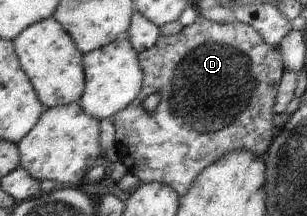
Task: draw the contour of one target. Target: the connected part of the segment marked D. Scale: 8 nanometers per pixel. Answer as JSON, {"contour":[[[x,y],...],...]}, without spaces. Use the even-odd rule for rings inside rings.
{"contour":[[[201,16],[197,20],[197,23],[183,28],[176,35],[169,37],[161,36],[153,49],[140,52],[139,57],[141,59],[141,67],[145,71],[145,84],[137,100],[127,109],[112,116],[112,122],[116,130],[115,147],[117,149],[117,156],[128,169],[128,172],[139,178],[140,183],[170,185],[182,197],[190,192],[193,184],[204,172],[204,169],[221,161],[224,157],[230,156],[230,153],[249,150],[252,154],[257,154],[258,158],[262,158],[269,152],[269,148],[273,145],[274,141],[274,131],[272,131],[274,129],[274,117],[272,116],[274,115],[274,105],[276,105],[276,95],[278,95],[278,89],[280,89],[280,83],[282,83],[282,75],[284,75],[286,69],[279,47],[270,46],[253,26],[241,23],[240,21],[236,21],[234,24],[220,24]],[[152,93],[160,96],[160,103],[153,112],[144,109],[144,99],[148,95],[152,95]]]}

